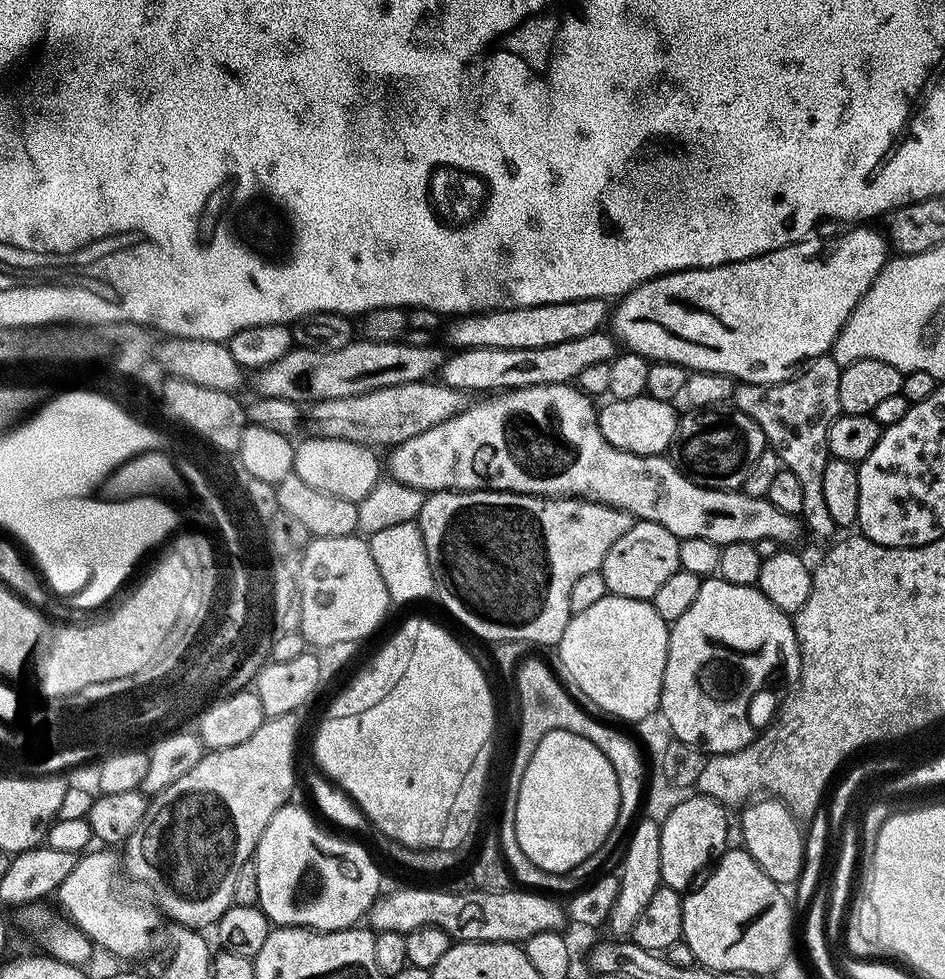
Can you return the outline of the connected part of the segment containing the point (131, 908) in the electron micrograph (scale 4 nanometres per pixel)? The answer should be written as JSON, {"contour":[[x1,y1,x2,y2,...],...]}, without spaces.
{"contour":[[89,851,81,855,73,870,60,883,60,908,71,923,88,935,96,948,104,948,125,962,135,958,140,943,159,926,162,913,151,899,135,900,120,892,121,861,117,853,116,856,112,853,115,851,100,851,104,852]]}

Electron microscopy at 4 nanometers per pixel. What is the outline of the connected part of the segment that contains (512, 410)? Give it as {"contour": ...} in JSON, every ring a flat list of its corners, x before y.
{"contour":[[547,384,546,386,526,386,525,388,514,388,509,392,497,392,491,398,480,398,477,402,469,403,467,408,463,408,458,414,454,414,450,418,446,418,444,422,438,422,438,426,430,426,430,430,423,431,422,434,414,434,414,438,406,438,401,444,395,445,391,449,392,452,386,456,386,472,391,479,398,483,405,484,408,487,414,487,422,493,431,494,433,492,521,492,522,494,530,494,531,496,574,496,581,500,597,500,600,504,608,504,612,508,620,508,636,520,649,520,650,522,658,522,658,526,666,526,666,530,670,530,670,534,680,537,681,540,686,538,710,538,710,542,721,546,730,543,753,543,758,539,774,539,779,542,792,540,799,532,802,532,802,524,797,517,790,514,782,514,763,496,748,496,742,490,734,492,723,492,722,490,714,490,713,488,703,488,694,482,690,482,690,478,686,478,680,473,667,455,659,456,639,456,633,452,623,452,614,446,610,446,610,442,606,442,606,438,600,429,600,421,598,419,598,408,593,397,580,391,579,388,572,384]]}

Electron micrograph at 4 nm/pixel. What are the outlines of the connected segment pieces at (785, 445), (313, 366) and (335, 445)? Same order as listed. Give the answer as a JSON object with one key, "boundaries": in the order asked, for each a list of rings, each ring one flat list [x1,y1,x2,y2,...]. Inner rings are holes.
{"boundaries":[[[831,354,801,367,789,380,777,384,735,385,731,403,762,426,767,447,778,454,781,465,802,482,802,524,820,540,831,541,838,529,822,495,822,473,828,461,828,428,840,417,838,378,841,364],[833,535,833,536,832,536],[832,536,832,537,831,537]],[[363,338,352,339,342,346,342,350,310,350,294,346,282,354,278,362,255,369,250,384,252,382,260,396,286,398,301,406,311,406,330,398,354,398,354,394,435,377,446,359,446,352,436,347,435,343,410,346,402,340,370,342]],[[309,435,307,439,295,445,292,470,295,476,302,478,302,482,314,486,314,490,334,494,338,498,359,501,370,494,374,486,381,481,381,457,379,460,369,445,314,435]]]}

